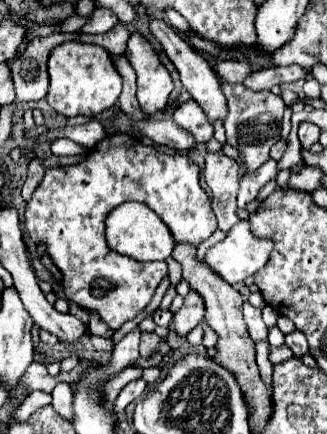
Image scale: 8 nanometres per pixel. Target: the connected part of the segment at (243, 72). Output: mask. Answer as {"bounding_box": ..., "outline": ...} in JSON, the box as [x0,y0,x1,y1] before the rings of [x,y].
{"bounding_box":[215,60,251,82],"outline":[[[227,60],[227,62],[217,62],[215,66],[215,74],[223,80],[223,82],[243,82],[249,74],[251,74],[251,66],[247,62],[235,62],[235,60]]]}

